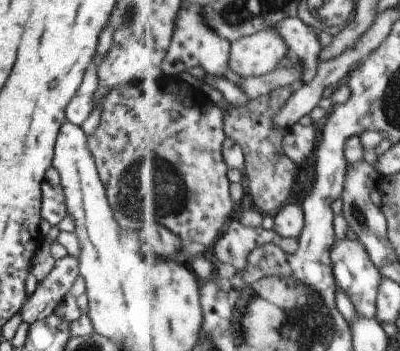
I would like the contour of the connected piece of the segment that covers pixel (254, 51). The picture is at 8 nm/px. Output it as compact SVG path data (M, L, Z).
M277 27L267 28L232 43L231 68L241 77L266 75L281 67L289 49Z

